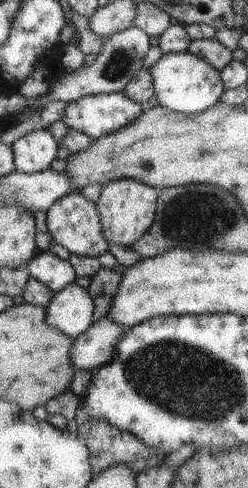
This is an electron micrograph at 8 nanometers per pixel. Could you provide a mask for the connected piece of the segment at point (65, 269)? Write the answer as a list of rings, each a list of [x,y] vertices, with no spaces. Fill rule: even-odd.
[[[52,251],[34,256],[25,268],[29,277],[37,279],[54,292],[63,290],[77,278],[73,265],[68,260],[53,254]]]

